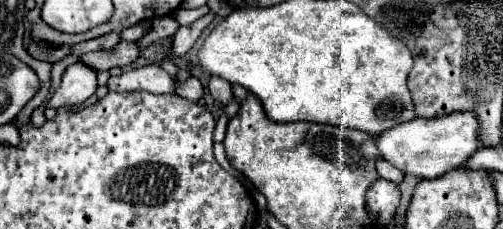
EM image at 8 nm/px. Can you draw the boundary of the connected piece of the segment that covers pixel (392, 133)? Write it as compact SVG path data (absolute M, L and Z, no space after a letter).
M452 112L440 118L412 118L378 136L378 150L384 160L406 174L418 178L440 178L448 170L460 168L480 148L482 130L474 112Z

